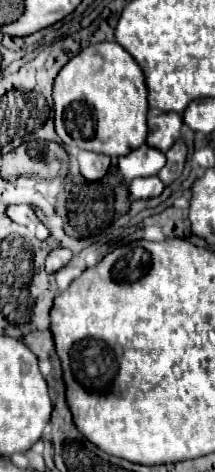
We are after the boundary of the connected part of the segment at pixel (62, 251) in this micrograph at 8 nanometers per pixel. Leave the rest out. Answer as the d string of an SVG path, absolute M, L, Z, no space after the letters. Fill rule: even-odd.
M56 248L56 250L52 250L52 252L48 254L48 258L46 258L46 270L48 270L50 274L54 274L54 272L58 272L60 268L64 268L70 260L72 260L72 252L70 252L70 250L66 250L66 248Z

